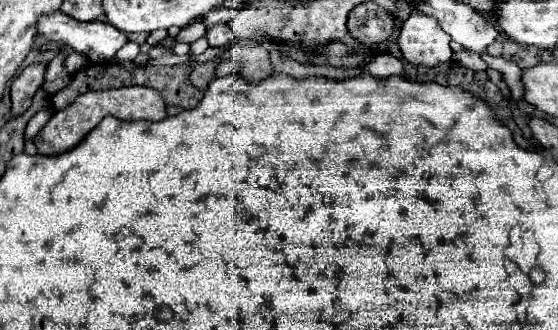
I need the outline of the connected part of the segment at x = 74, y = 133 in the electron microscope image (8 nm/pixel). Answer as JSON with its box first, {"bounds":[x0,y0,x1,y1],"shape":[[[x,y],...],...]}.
{"bounds":[34,86,166,156],"shape":[[[122,86],[122,88],[80,94],[66,110],[54,112],[52,118],[46,122],[46,126],[40,130],[40,134],[34,138],[38,154],[54,156],[54,154],[62,154],[62,152],[72,150],[106,116],[116,116],[120,120],[158,122],[158,120],[166,118],[166,104],[156,90],[146,88],[146,86]]]}

